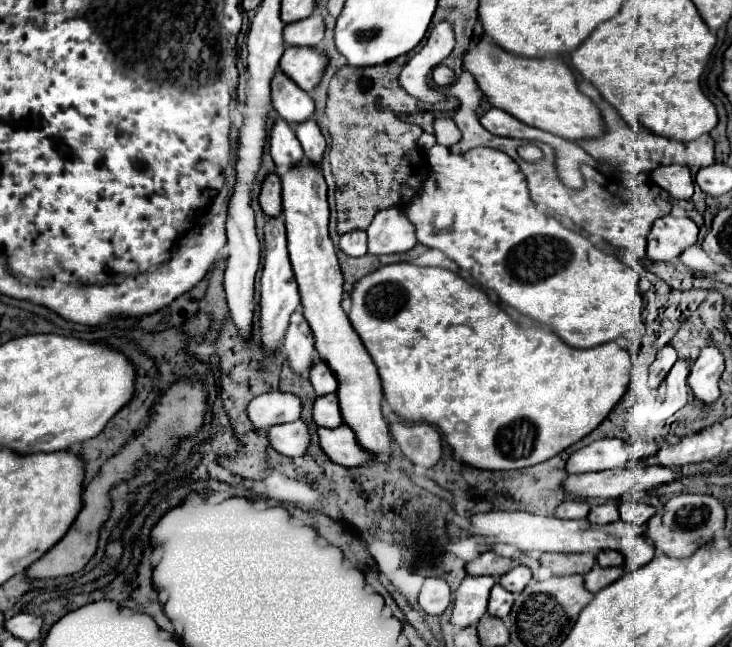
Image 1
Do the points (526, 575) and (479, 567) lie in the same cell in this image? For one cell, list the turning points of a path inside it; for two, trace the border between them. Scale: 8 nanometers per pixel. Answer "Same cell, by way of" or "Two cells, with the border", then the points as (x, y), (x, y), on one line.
Two cells, with the border (498, 580), (504, 574), (507, 574), (508, 570), (511, 570), (511, 567), (513, 566), (513, 563), (515, 561)

